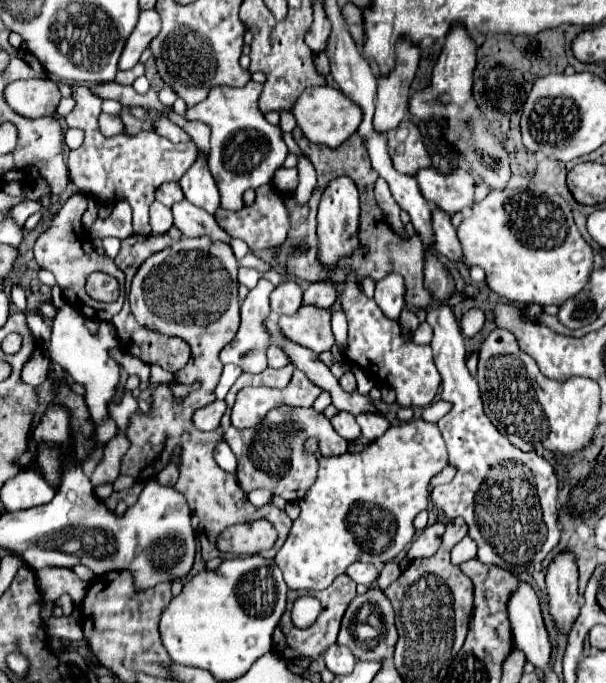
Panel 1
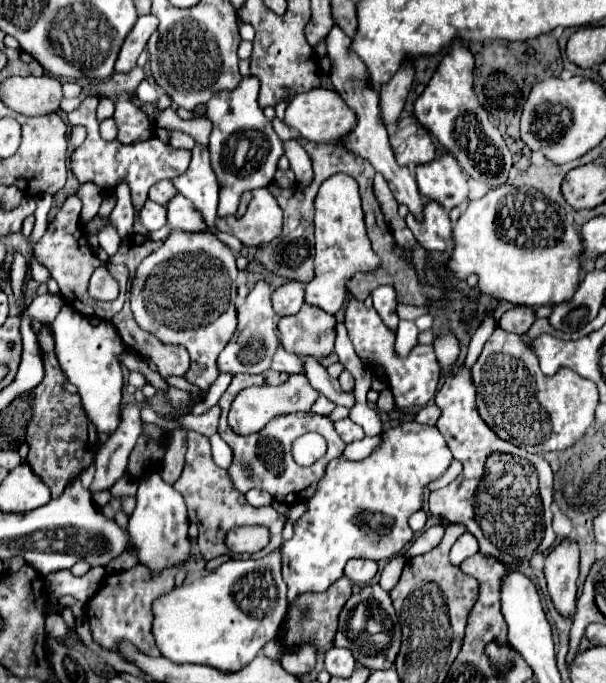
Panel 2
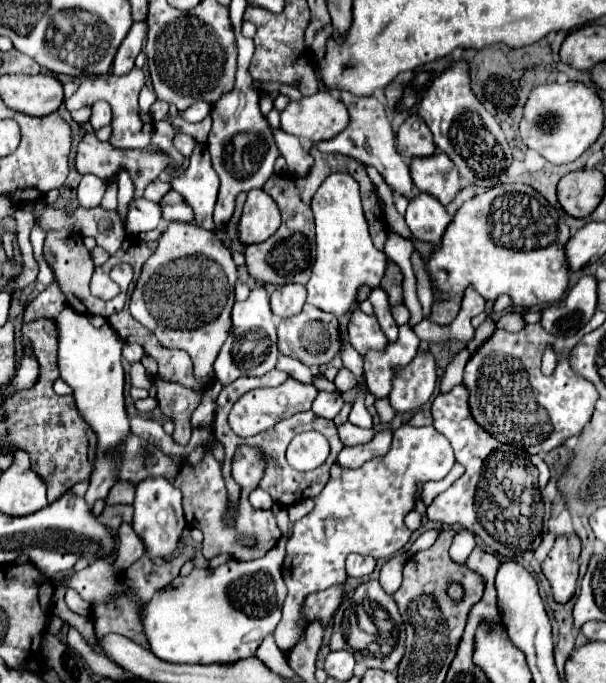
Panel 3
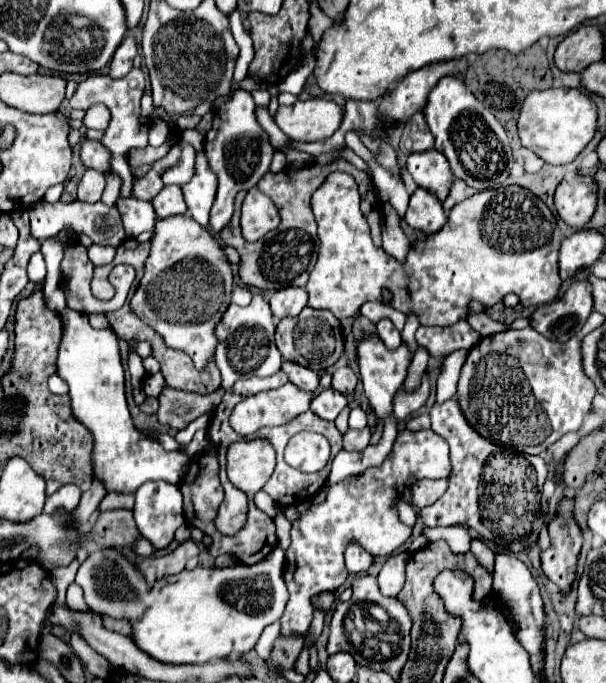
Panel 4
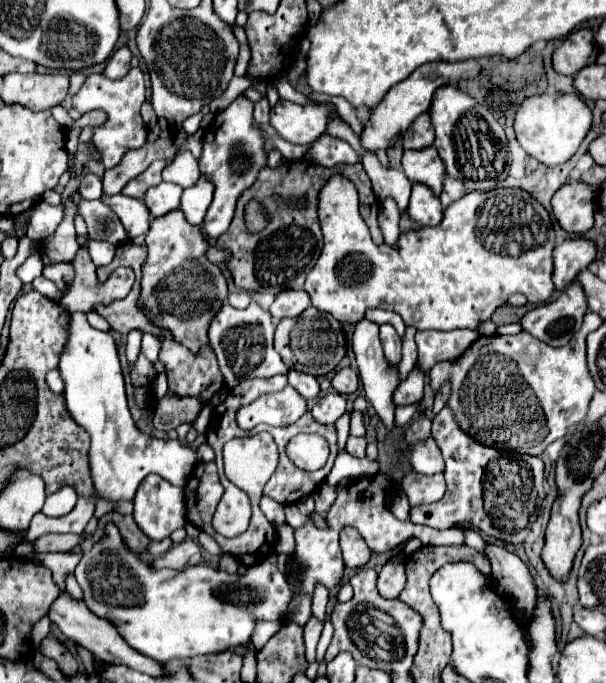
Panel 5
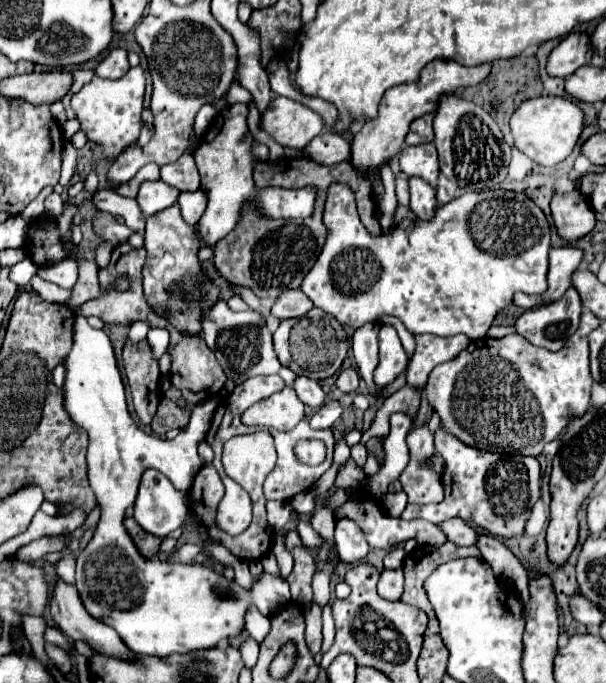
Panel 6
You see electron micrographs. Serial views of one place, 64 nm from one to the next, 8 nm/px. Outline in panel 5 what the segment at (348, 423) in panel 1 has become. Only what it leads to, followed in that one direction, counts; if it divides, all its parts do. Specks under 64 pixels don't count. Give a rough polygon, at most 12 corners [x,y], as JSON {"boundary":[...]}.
{"boundary":[[348,436],[346,452],[364,456],[366,436]]}

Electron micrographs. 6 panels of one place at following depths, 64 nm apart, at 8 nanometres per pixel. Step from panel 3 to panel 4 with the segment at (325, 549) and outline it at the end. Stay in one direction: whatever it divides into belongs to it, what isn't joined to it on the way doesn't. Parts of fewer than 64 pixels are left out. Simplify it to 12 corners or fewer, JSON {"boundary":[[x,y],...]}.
{"boundary":[[400,430],[388,458],[326,486],[292,524],[280,636],[346,580],[348,544],[390,556],[410,480],[450,474],[448,442]]}

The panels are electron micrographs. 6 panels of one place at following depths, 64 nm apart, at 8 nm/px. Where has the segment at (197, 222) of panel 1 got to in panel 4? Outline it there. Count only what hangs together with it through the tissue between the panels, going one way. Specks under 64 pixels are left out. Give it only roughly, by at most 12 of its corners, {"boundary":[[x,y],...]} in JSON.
{"boundary":[[178,186],[152,200],[158,218],[186,214]]}

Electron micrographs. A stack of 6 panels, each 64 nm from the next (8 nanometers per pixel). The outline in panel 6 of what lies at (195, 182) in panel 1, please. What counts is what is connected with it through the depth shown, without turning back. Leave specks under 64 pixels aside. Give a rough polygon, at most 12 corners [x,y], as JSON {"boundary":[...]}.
{"boundary":[[204,188],[182,192],[178,204],[188,224],[206,210]]}

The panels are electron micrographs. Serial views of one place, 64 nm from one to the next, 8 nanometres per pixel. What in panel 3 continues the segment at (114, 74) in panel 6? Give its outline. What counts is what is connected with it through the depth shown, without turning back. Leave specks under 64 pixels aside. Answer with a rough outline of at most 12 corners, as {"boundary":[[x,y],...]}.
{"boundary":[[146,20],[132,24],[118,48],[112,74],[122,76],[134,60],[148,34]]}

